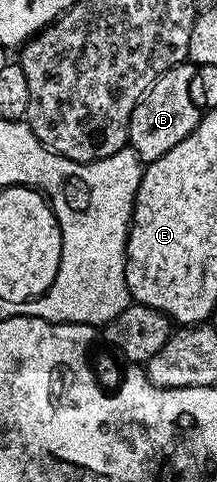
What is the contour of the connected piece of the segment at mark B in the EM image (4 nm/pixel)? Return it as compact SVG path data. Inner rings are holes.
M189 61L181 62L168 72L161 74L150 89L138 99L136 108L130 117L130 140L128 145L143 163L149 164L160 160L164 152L176 148L184 136L188 136L196 128L200 117L200 110L192 102L189 88L195 67Z

